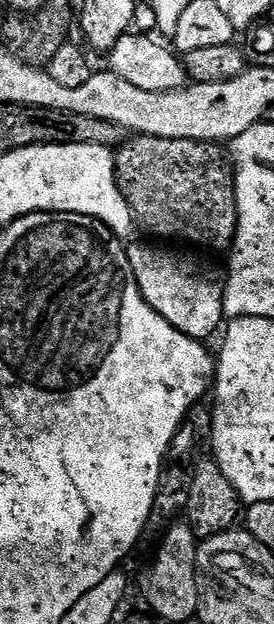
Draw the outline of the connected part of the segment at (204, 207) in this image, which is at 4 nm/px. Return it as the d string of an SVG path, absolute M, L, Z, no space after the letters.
M143 135L133 136L125 140L123 144L115 150L116 158L116 182L118 187L123 191L124 197L128 200L128 205L132 209L132 216L135 224L140 225L148 233L153 233L153 238L164 239L160 237L173 237L176 241L189 241L192 245L205 245L208 249L224 249L236 240L236 183L237 174L234 172L234 166L226 152L223 144L215 141L191 141L190 139L162 139L161 137L145 137Z

